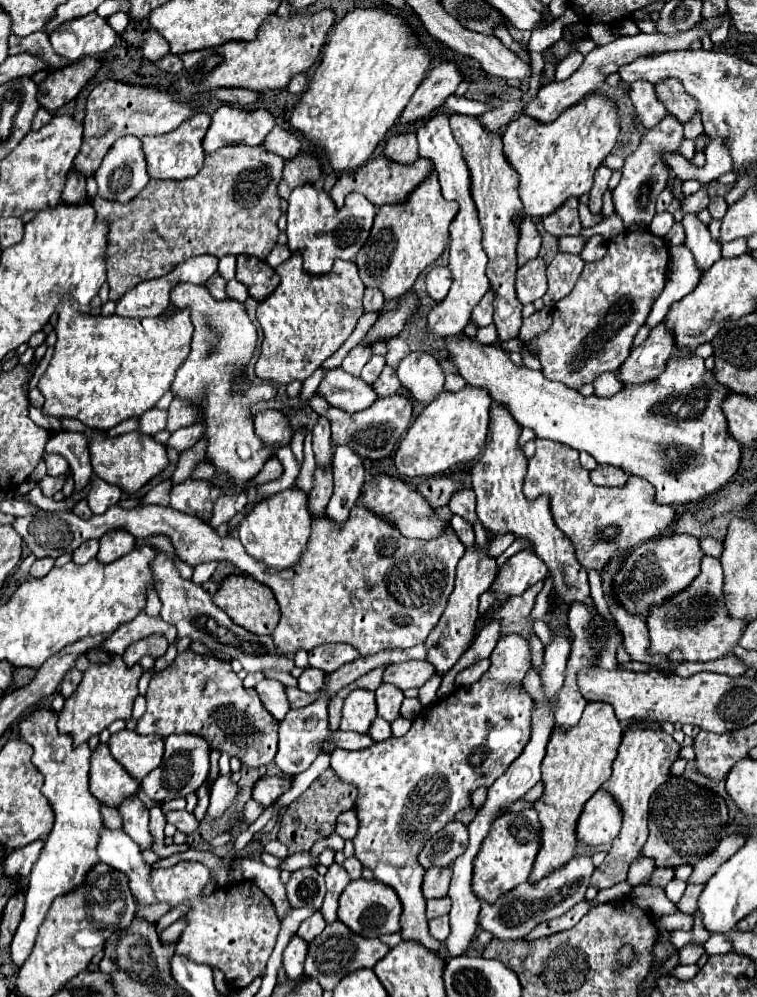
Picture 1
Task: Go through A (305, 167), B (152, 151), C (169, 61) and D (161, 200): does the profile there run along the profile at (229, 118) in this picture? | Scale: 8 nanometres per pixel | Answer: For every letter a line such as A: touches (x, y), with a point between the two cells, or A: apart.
A: apart
B: touches (204, 136)
C: apart
D: touches (234, 144)

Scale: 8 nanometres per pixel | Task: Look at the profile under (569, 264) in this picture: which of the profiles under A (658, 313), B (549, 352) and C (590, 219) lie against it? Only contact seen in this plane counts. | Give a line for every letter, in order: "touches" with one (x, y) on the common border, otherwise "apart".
A: apart
B: touches (572, 287)
C: apart

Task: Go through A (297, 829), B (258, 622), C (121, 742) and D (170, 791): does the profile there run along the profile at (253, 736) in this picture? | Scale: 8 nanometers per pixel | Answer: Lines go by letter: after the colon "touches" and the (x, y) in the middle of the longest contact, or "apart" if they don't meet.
A: apart
B: apart
C: touches (149, 734)
D: touches (193, 733)

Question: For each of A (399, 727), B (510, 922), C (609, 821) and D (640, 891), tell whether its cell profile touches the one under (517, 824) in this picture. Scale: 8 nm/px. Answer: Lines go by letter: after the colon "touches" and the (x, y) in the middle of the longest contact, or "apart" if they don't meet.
A: apart
B: touches (503, 894)
C: apart
D: apart

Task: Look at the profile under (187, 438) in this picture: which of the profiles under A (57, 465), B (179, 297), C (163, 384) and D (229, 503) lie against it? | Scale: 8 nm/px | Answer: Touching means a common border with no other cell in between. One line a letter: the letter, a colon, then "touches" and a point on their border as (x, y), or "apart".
A: apart
B: touches (205, 429)
C: apart
D: apart

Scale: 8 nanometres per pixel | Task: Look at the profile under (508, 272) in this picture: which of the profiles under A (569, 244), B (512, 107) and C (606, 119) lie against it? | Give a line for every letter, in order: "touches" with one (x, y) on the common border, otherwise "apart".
A: apart
B: touches (483, 126)
C: touches (517, 177)

